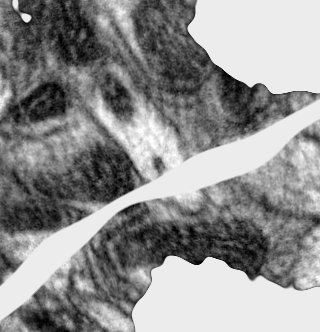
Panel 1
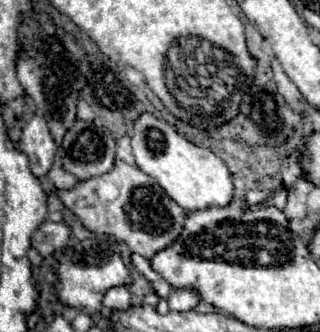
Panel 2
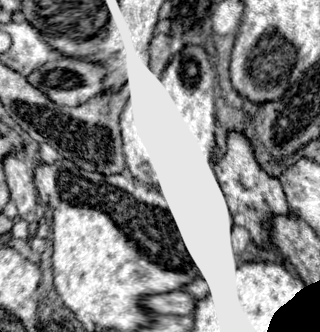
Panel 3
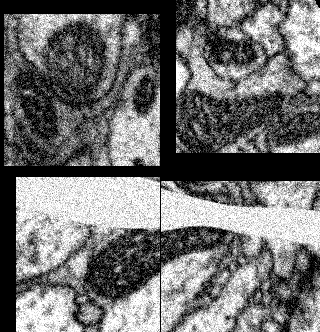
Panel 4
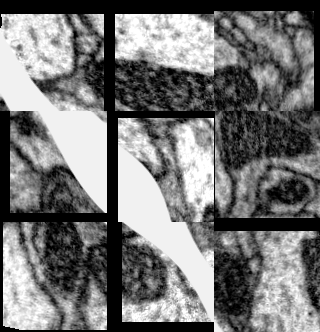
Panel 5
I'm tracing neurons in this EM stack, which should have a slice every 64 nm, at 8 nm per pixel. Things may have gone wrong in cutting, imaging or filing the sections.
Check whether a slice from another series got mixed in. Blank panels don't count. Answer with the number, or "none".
none

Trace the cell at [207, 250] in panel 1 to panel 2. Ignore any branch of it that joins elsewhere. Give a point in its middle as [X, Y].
[241, 259]

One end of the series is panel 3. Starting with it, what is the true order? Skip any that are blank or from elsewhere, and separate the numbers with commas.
3, 5, 4, 1, 2

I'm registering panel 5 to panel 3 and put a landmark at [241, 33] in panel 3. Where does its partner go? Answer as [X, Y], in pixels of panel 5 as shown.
[177, 276]

